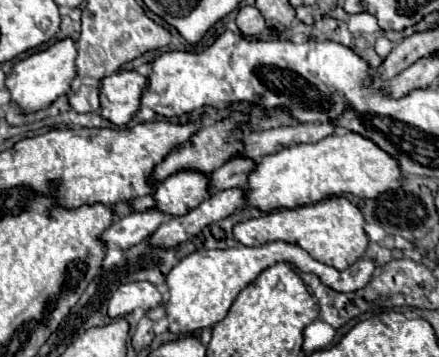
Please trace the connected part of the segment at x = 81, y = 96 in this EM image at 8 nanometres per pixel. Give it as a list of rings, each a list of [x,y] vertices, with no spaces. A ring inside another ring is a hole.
[[[82,85],[78,93],[68,95],[68,101],[78,113],[100,113],[100,89],[94,85]]]

